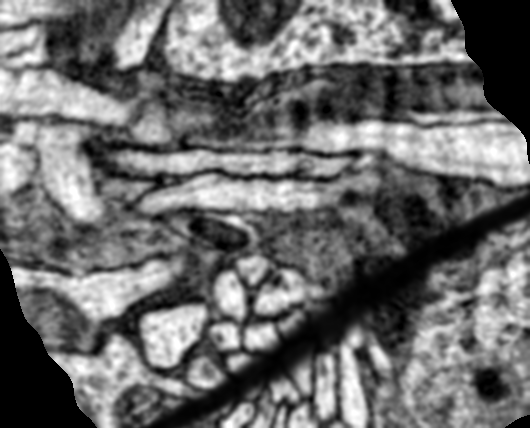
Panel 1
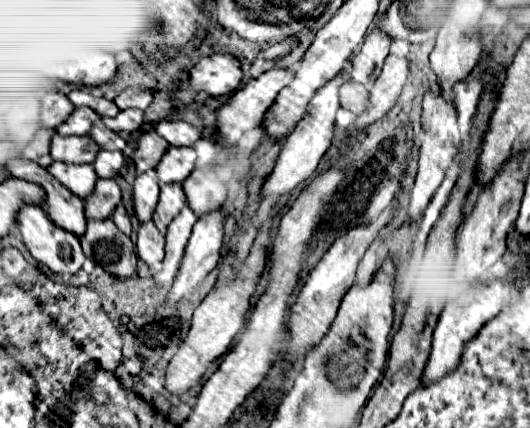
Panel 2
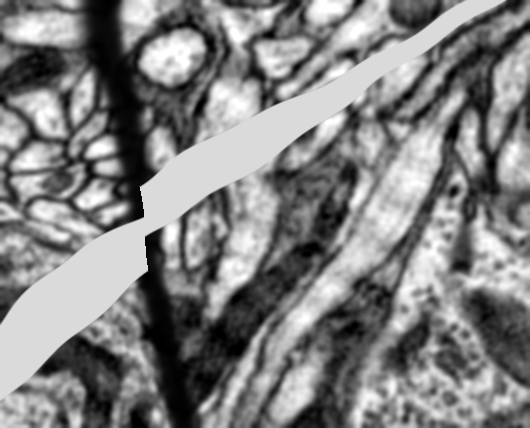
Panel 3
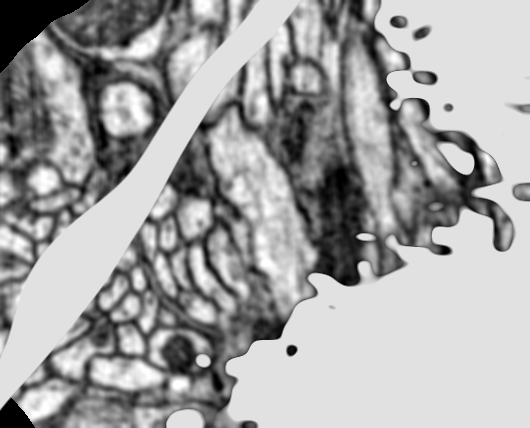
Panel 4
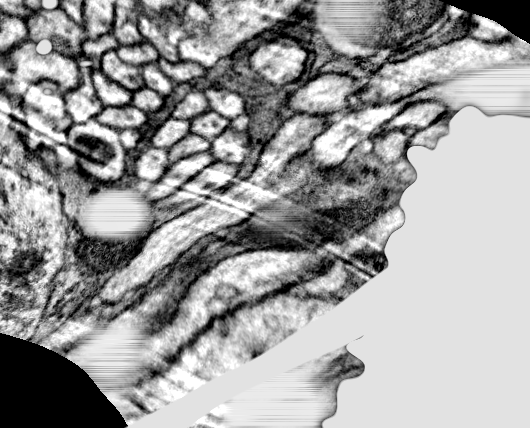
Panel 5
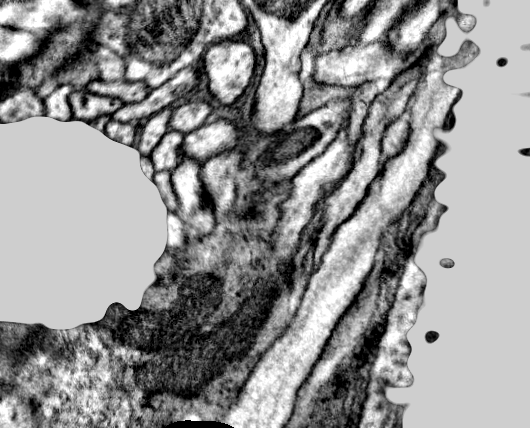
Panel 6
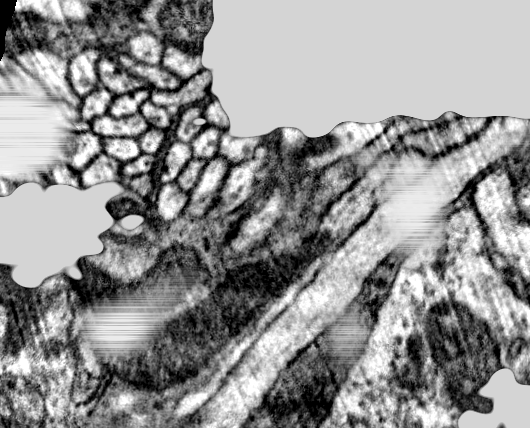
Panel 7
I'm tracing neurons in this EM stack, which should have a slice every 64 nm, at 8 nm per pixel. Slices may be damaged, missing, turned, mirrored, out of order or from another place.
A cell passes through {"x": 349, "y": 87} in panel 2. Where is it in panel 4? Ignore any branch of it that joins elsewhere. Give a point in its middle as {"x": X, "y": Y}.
{"x": 305, "y": 79}

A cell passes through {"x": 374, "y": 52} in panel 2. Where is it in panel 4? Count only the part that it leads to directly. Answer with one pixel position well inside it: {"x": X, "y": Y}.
{"x": 281, "y": 55}

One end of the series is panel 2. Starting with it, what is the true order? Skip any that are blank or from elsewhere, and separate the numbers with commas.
2, 5, 4, 3, 7, 6, 1

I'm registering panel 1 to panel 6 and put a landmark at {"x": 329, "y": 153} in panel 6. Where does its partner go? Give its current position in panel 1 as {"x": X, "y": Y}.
{"x": 203, "y": 199}

